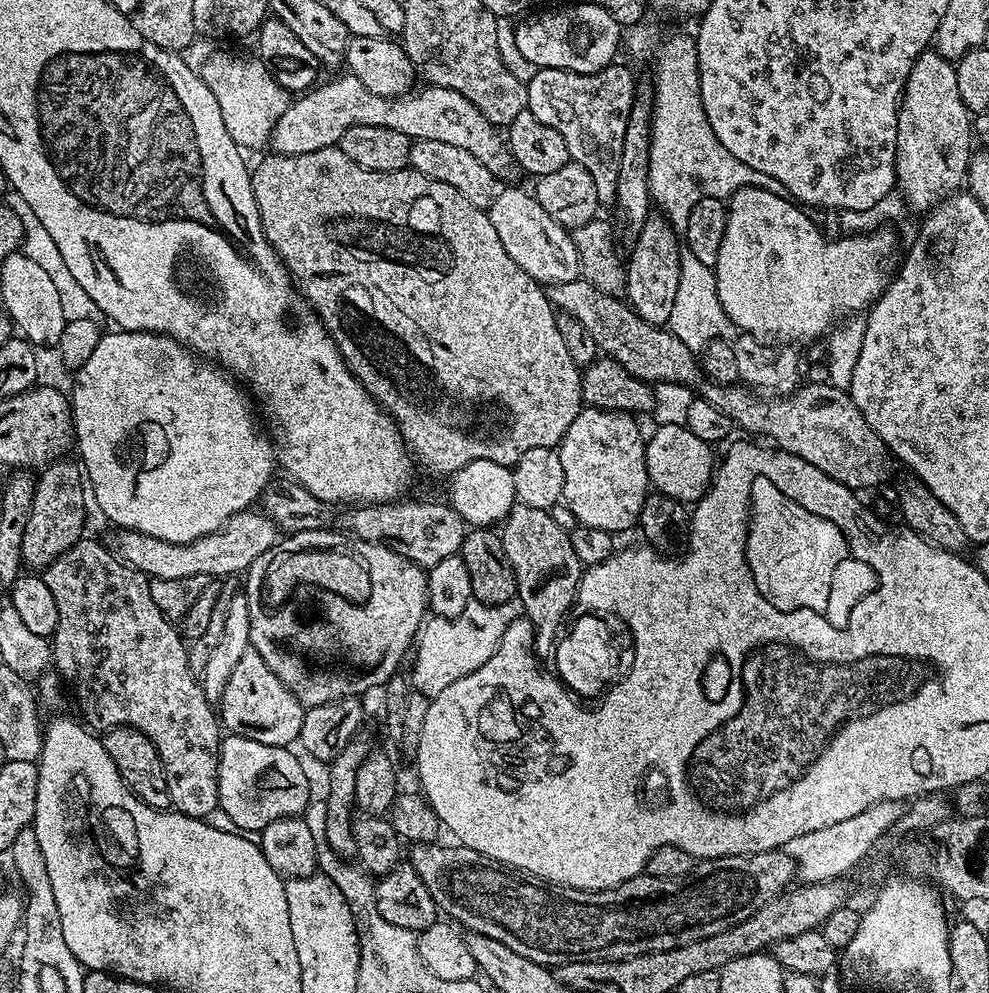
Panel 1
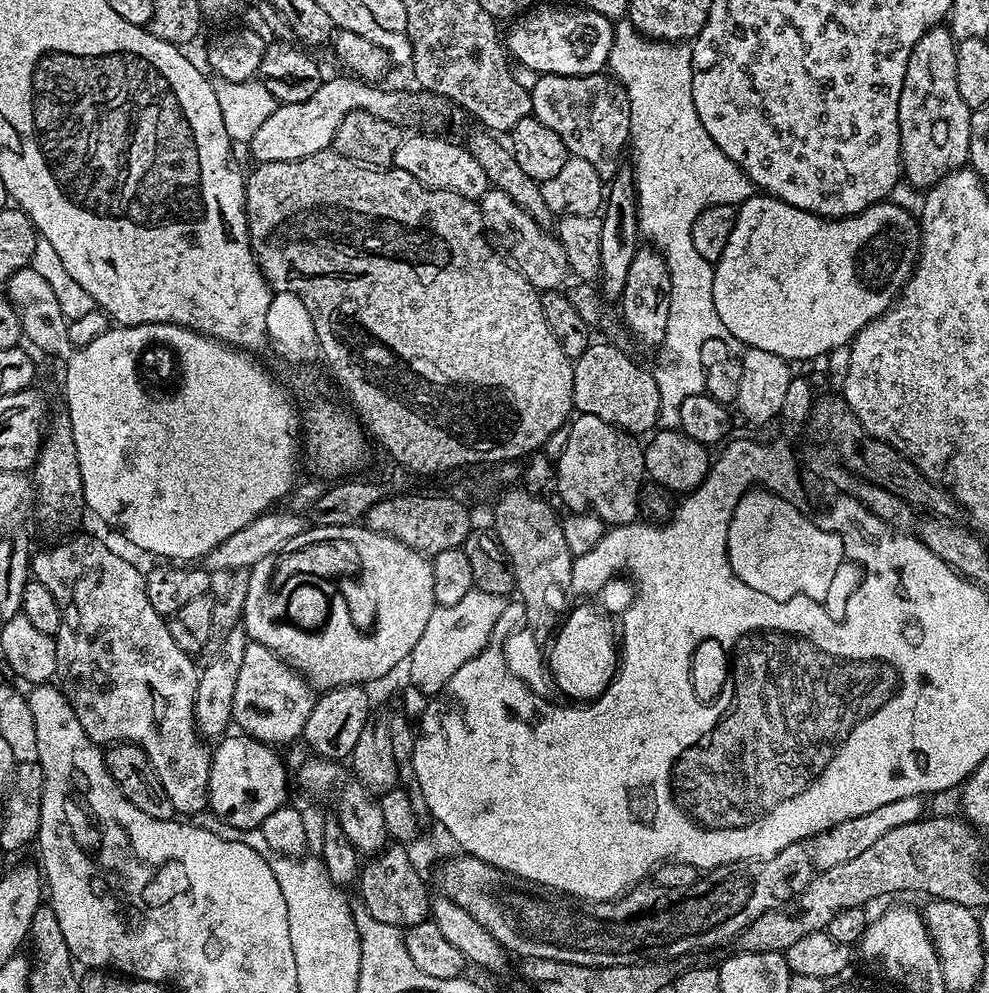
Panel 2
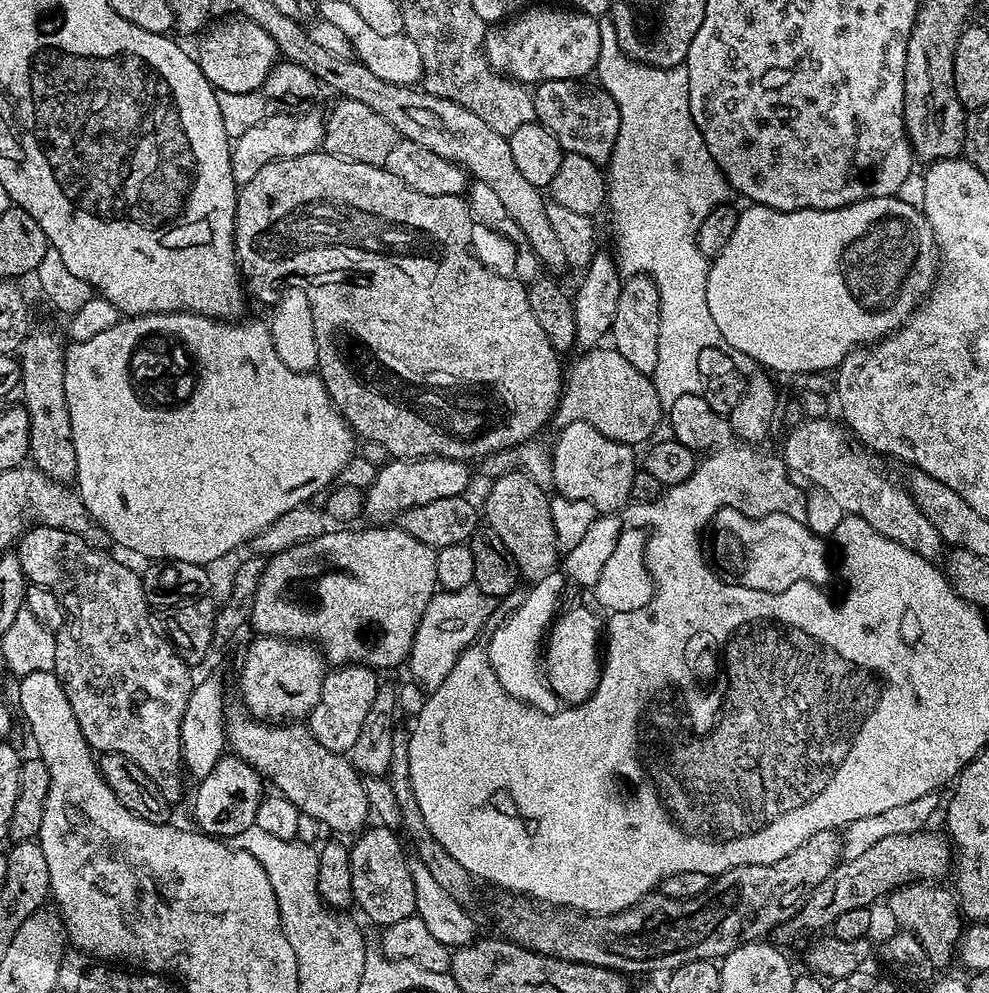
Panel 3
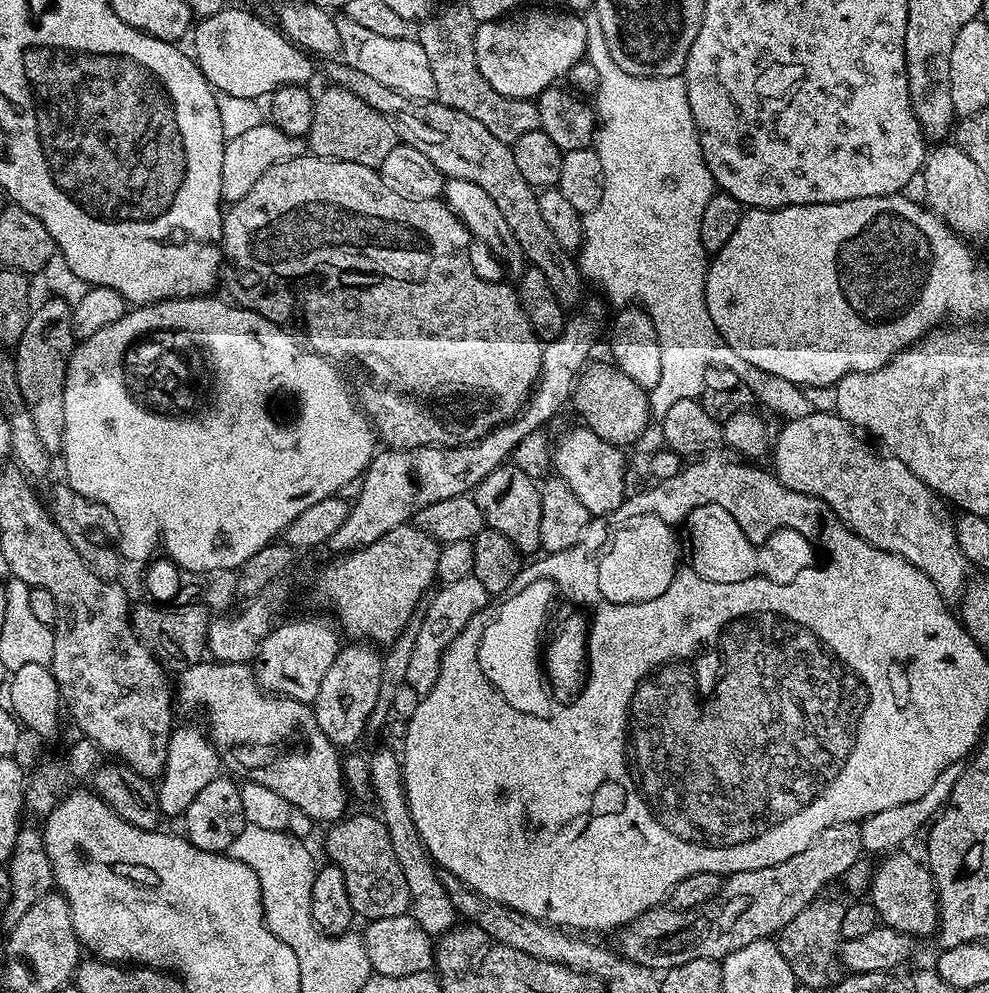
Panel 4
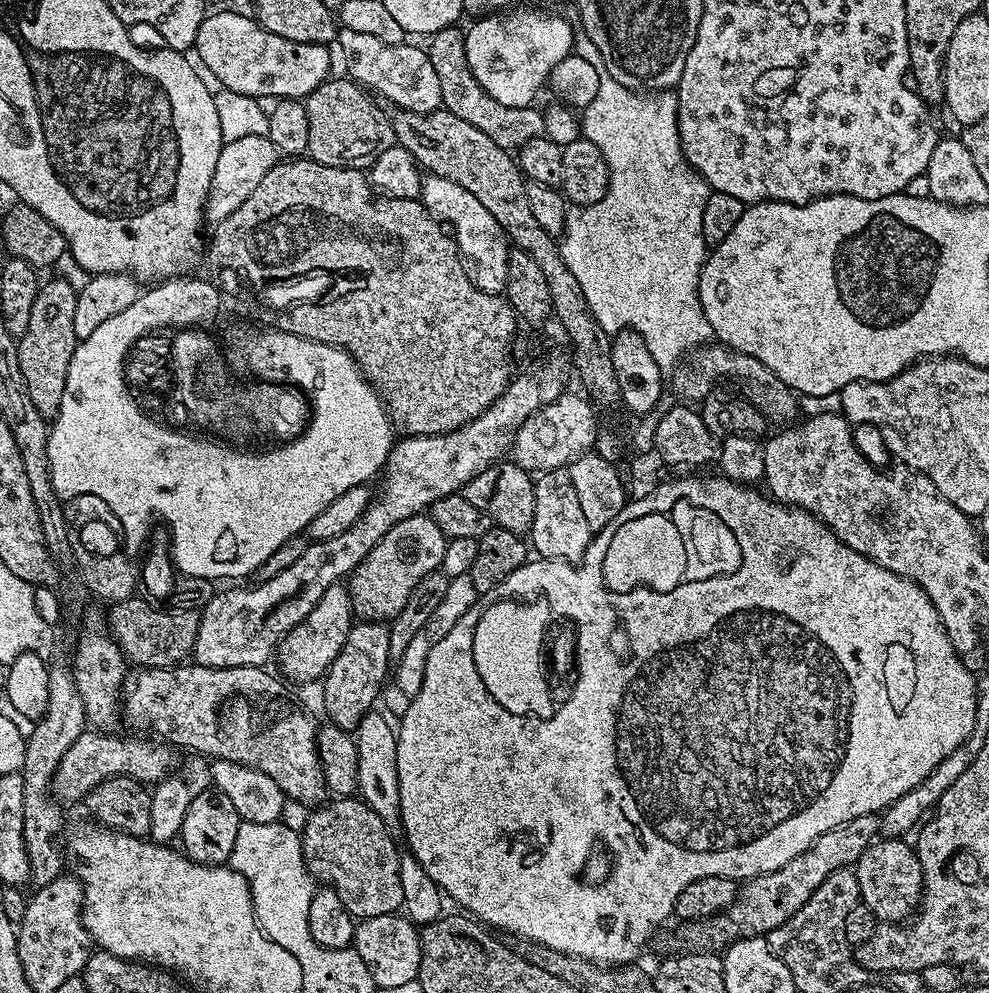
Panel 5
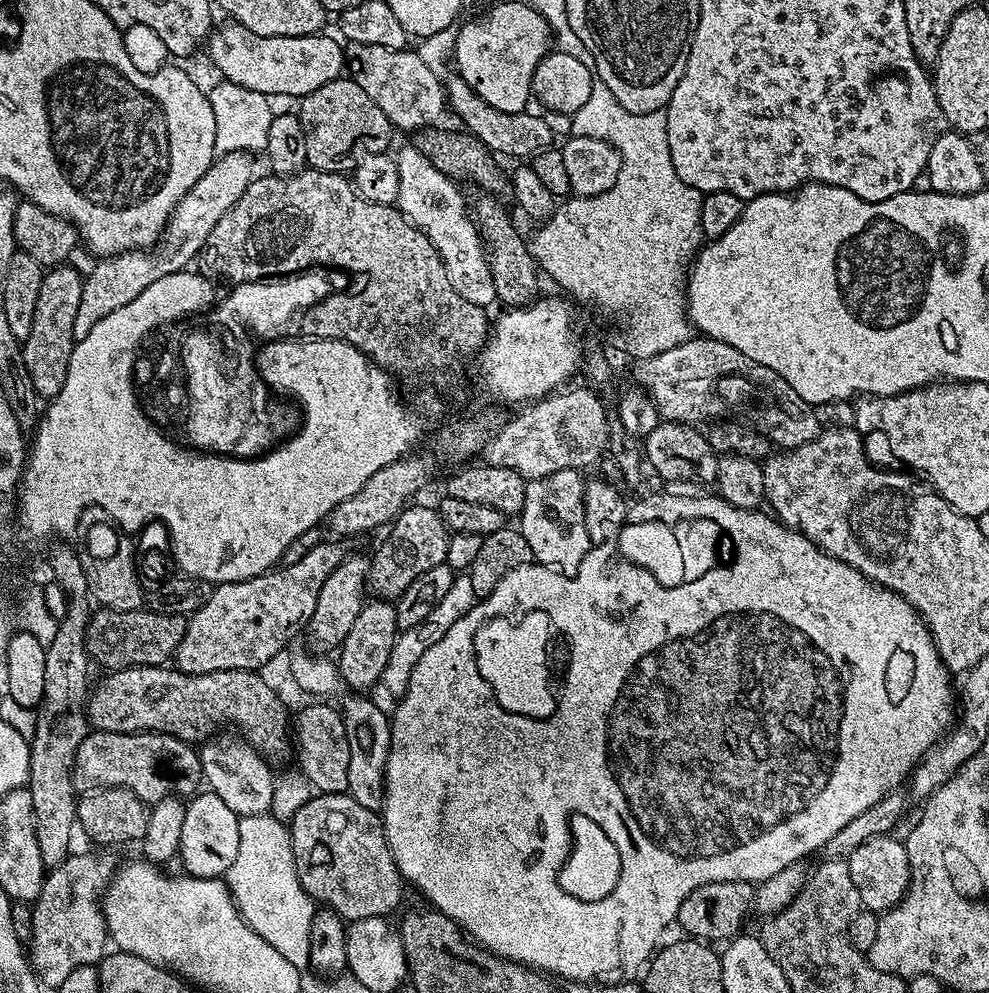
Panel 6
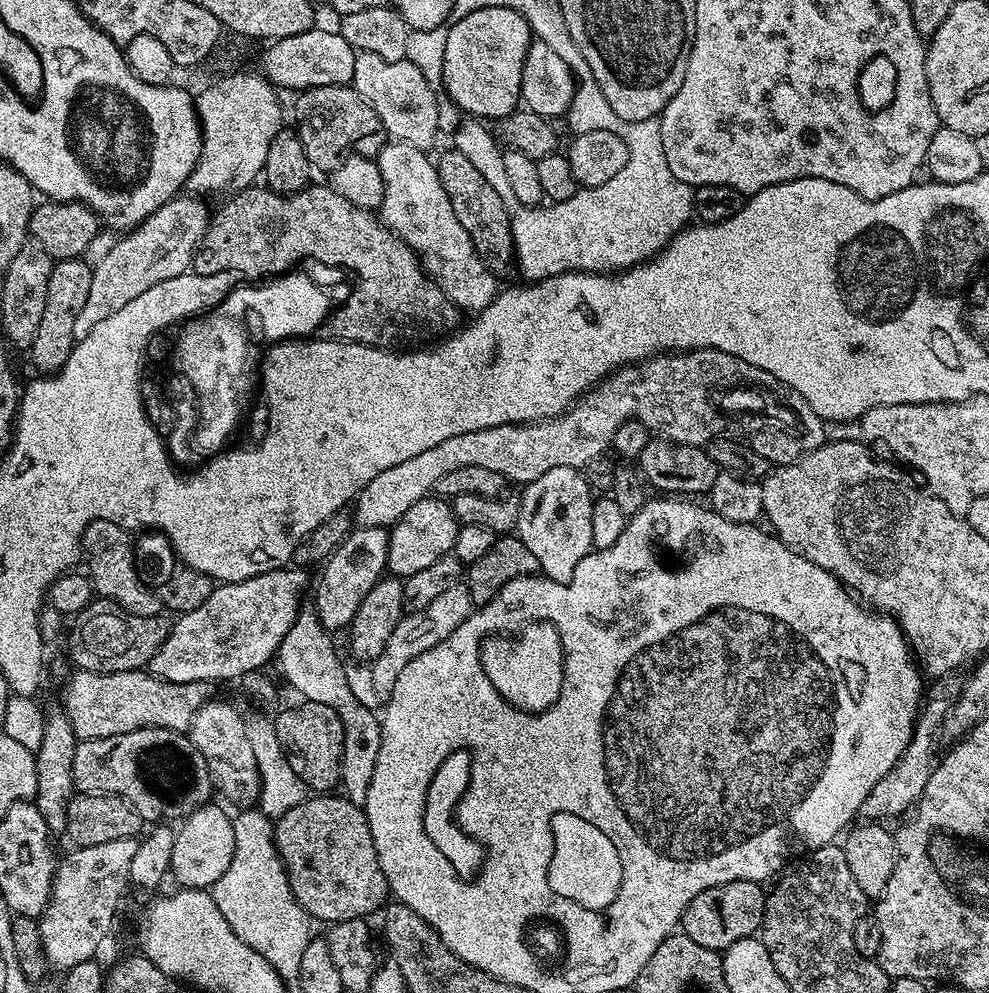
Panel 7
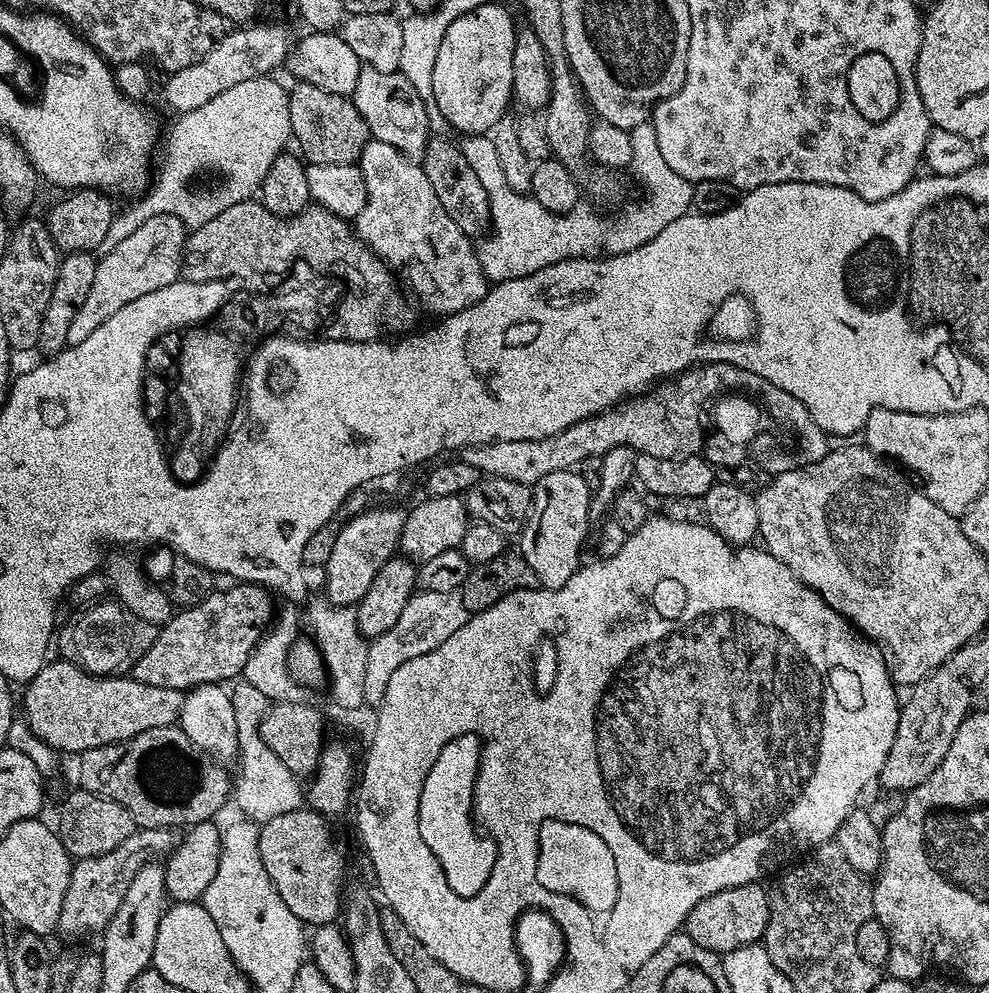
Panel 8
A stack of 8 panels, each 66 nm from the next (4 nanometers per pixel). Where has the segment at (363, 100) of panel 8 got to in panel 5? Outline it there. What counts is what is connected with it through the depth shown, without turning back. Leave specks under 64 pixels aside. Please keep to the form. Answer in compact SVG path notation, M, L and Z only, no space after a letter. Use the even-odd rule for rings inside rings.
M340 28L337 31L336 44L340 46L347 77L373 93L378 92L382 97L394 103L397 109L425 113L433 112L441 107L442 86L438 86L438 73L434 71L434 66L423 47L418 48L411 42L388 44L371 37L370 34L359 33L349 28Z

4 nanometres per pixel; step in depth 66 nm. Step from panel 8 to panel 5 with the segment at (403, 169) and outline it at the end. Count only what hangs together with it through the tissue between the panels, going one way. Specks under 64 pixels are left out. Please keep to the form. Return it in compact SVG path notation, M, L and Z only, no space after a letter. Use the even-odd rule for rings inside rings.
M431 174L423 177L419 199L430 215L435 216L450 229L461 257L470 265L470 275L476 287L495 296L501 295L508 277L510 244L494 214L482 206L478 197L463 189L458 183Z

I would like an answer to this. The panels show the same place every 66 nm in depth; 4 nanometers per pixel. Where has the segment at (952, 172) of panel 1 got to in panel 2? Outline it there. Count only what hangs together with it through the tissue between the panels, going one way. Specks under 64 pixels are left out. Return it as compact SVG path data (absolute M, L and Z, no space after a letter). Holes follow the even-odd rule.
M935 26L918 38L914 50L910 50L910 62L906 66L906 78L902 82L902 94L898 98L898 130L900 131L900 163L905 181L916 189L927 190L943 176L963 168L969 163L970 118L973 109L958 94L958 70L956 69L956 45L958 41L944 26Z

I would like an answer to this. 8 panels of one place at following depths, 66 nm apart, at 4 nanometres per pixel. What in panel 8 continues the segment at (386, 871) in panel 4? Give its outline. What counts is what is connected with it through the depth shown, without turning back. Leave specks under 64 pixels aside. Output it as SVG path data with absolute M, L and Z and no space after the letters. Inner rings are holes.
M301 806L290 814L278 814L278 818L270 818L259 825L258 854L262 854L262 864L266 866L276 893L282 898L282 902L286 902L286 910L290 910L290 914L294 914L294 918L298 918L305 926L331 924L342 912L340 879L344 876L344 856L340 853L328 824L331 823L319 812L313 812L311 807Z

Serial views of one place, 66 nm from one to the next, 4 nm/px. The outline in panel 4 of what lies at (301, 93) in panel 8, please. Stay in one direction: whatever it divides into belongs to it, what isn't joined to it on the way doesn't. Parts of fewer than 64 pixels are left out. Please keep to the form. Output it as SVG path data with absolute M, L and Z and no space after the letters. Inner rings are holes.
M328 86L321 96L315 97L310 130L306 137L311 155L327 160L358 162L362 166L379 169L386 154L389 154L397 143L394 126L377 110L362 102L358 94L350 94L350 90L345 88Z

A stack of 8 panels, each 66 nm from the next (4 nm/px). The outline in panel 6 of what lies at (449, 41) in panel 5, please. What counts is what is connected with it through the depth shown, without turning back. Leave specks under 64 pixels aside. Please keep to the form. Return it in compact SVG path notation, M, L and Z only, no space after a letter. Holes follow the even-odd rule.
M452 74L443 81L444 94L446 97L447 107L453 112L462 123L463 127L469 133L475 136L495 154L497 157L502 156L525 156L531 158L538 152L543 152L545 148L553 147L552 128L540 116L535 116L532 110L522 112L503 112L494 110L458 74Z

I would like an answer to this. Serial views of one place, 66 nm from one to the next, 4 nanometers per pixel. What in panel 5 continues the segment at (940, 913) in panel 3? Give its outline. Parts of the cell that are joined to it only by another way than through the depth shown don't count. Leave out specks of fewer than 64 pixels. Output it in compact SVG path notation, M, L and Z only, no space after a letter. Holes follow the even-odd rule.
M900 838L877 839L854 865L861 903L874 911L879 923L903 923L919 909L924 875L915 849L906 843Z

